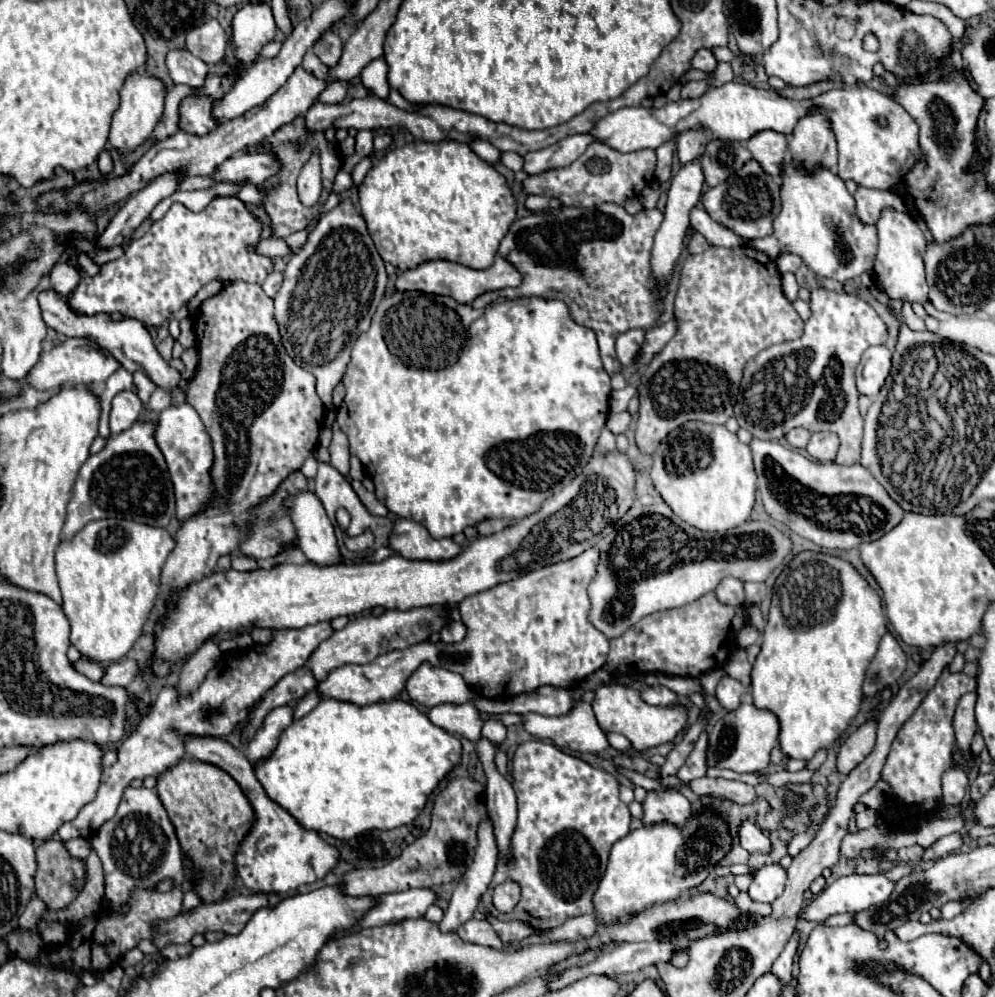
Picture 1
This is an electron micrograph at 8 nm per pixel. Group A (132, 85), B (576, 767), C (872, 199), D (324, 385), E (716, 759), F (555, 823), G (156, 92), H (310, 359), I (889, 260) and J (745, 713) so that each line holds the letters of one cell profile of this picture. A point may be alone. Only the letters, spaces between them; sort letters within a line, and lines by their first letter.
A G
B F
C
D H
E J
I

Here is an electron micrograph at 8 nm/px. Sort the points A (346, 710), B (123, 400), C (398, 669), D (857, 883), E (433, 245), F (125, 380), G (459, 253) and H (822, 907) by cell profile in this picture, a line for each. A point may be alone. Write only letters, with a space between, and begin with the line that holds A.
A
B
C
D H
E G
F

